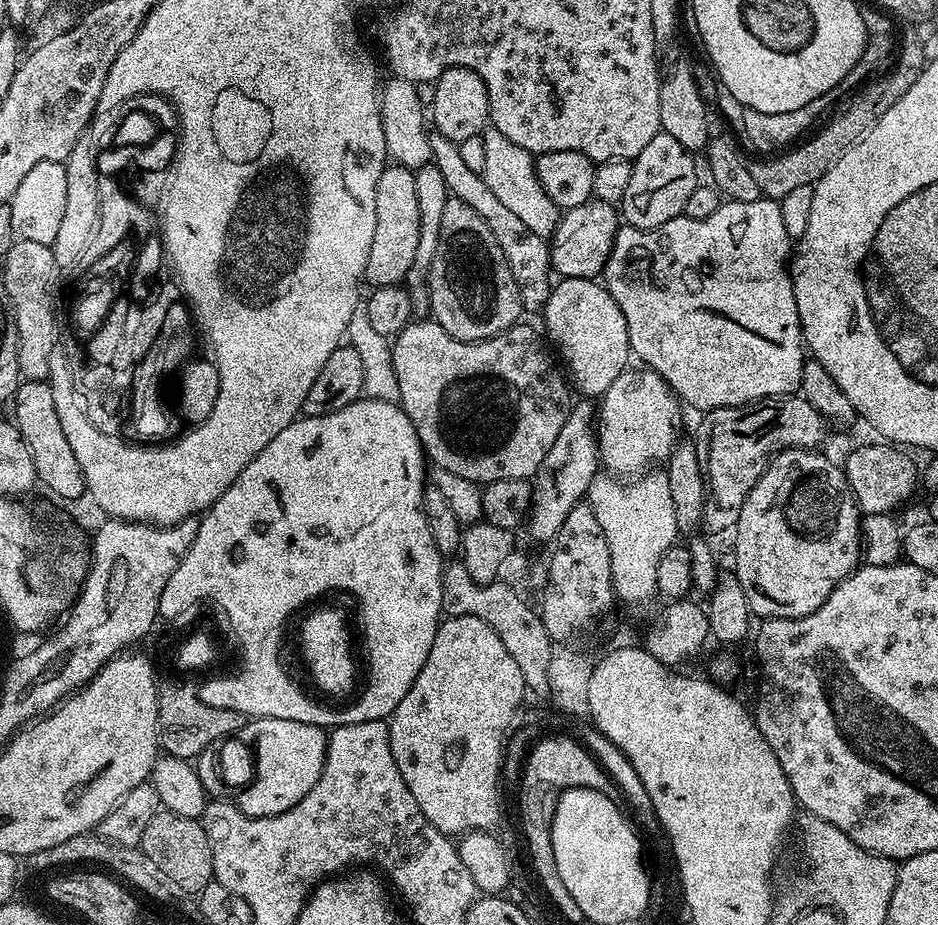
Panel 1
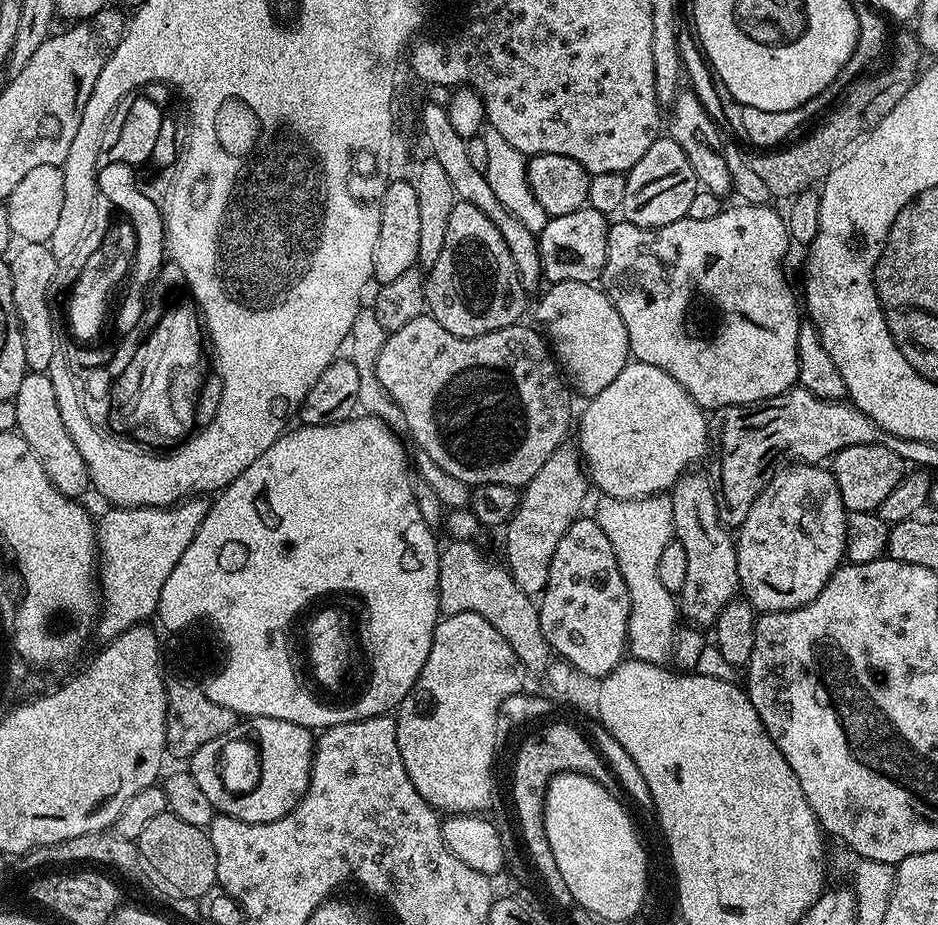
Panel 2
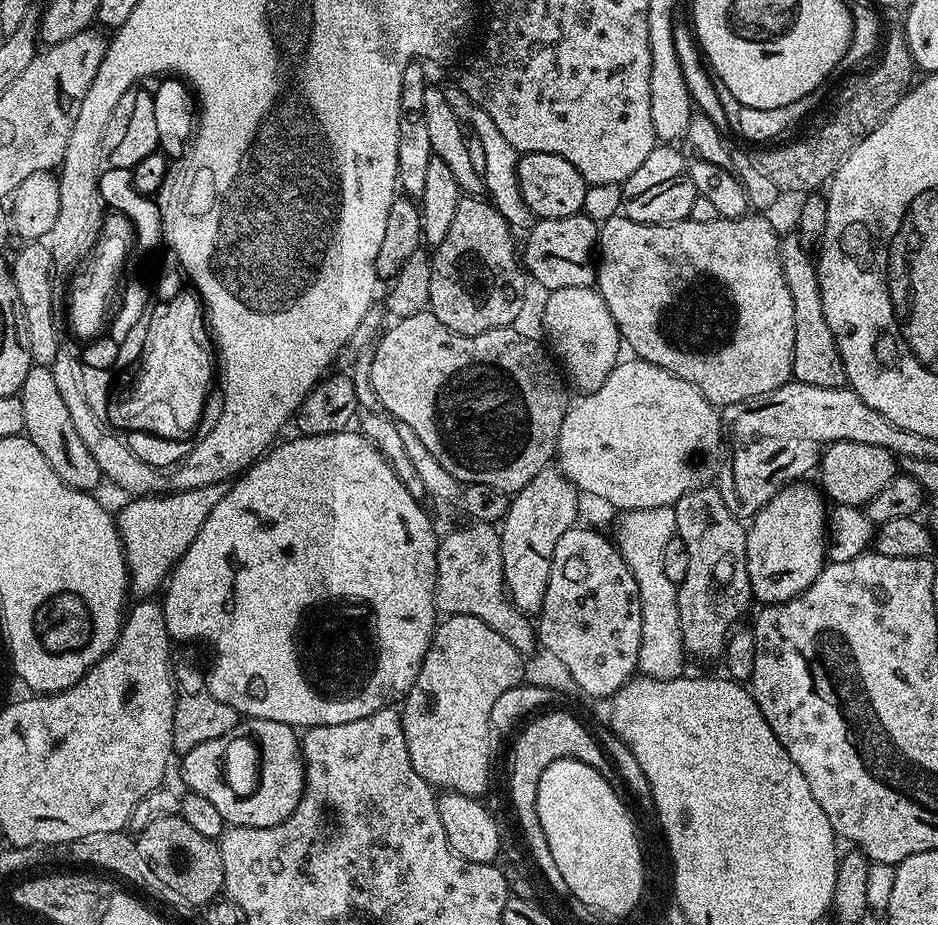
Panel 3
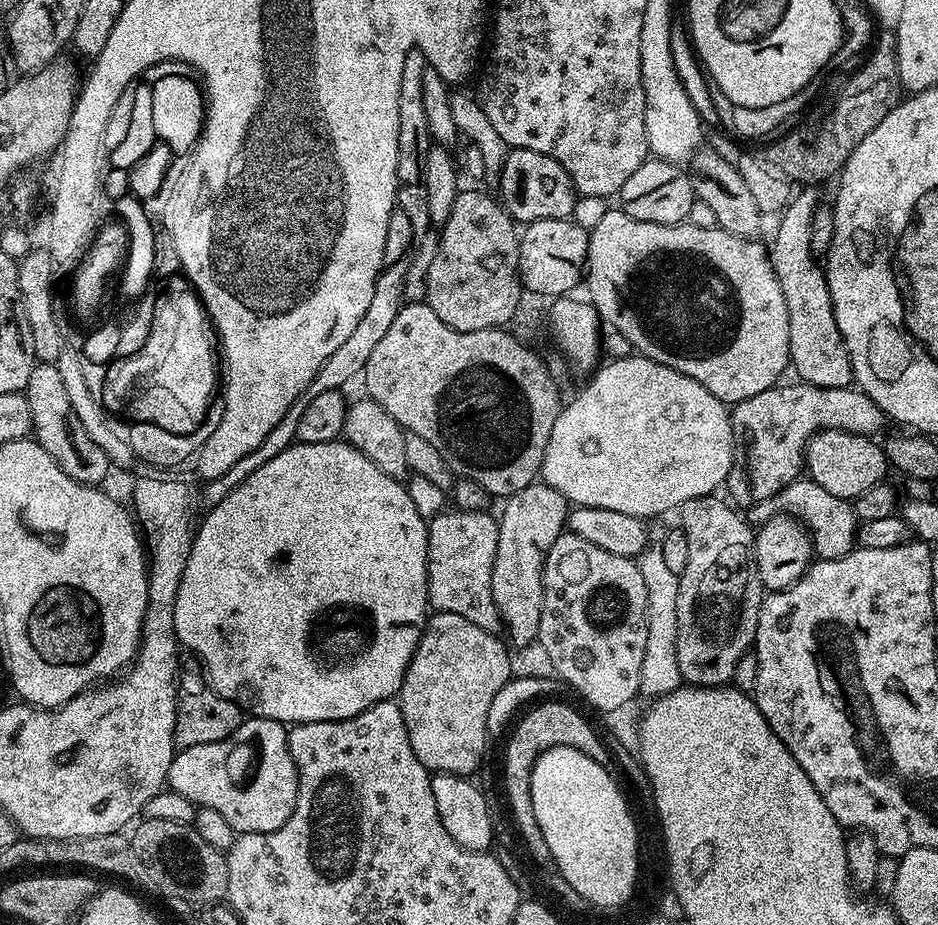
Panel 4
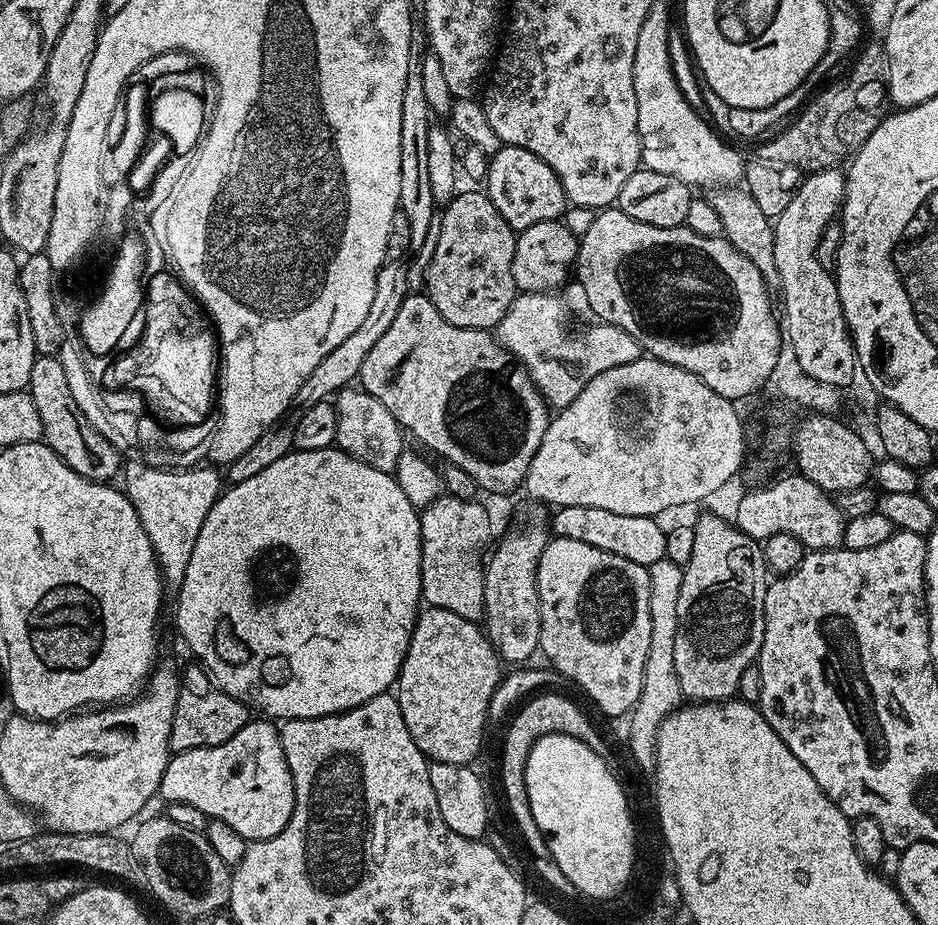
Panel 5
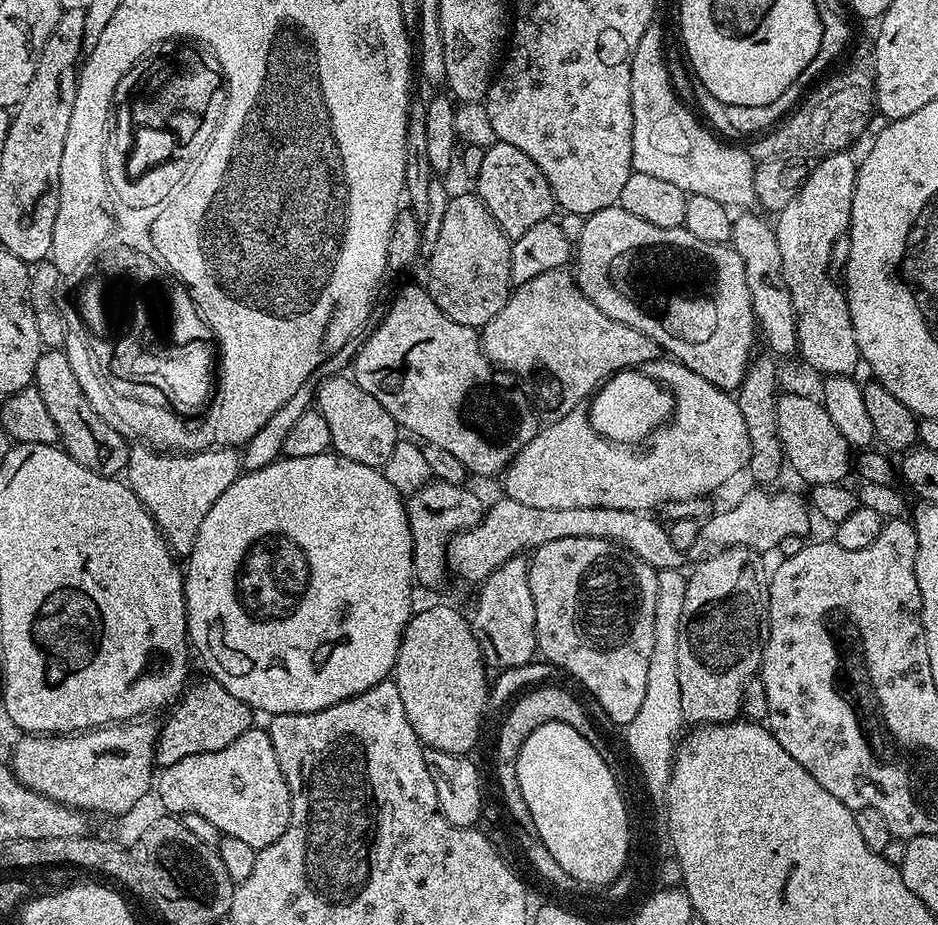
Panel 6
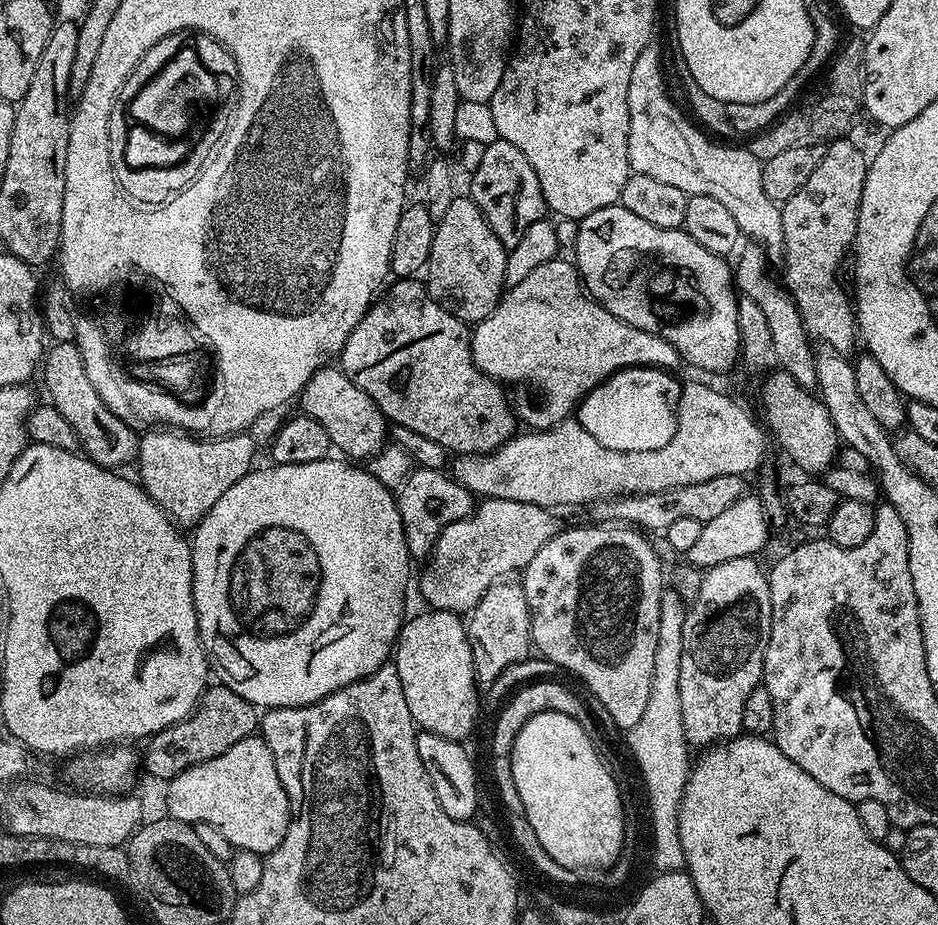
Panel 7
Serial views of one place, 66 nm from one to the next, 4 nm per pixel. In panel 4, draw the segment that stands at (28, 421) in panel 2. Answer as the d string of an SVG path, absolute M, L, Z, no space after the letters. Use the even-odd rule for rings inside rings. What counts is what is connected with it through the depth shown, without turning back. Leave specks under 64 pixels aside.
M37 362L33 366L26 395L30 402L31 435L42 446L42 450L46 450L46 454L50 454L50 458L62 466L67 476L80 484L103 485L110 469L108 455L102 446L98 446L98 442L94 442L94 438L90 438L90 434L86 434L86 426L78 422L78 414L74 414L74 406L70 406L62 374L58 374L55 364Z

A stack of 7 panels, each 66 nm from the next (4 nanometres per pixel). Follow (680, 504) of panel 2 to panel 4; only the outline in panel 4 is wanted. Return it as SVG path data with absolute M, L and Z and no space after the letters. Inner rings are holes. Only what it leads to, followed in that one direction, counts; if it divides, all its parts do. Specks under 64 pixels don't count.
M719 495L699 496L690 502L681 504L678 509L679 527L684 529L686 543L690 549L690 559L686 562L686 570L682 570L680 575L680 585L678 586L678 670L680 679L685 685L697 688L718 688L727 685L732 679L734 670L743 656L749 655L750 649L756 642L756 631L758 630L758 610L762 606L766 589L764 583L760 581L758 566L755 564L756 545L754 543L754 528L747 519L743 520L730 505L724 500L719 500Z

